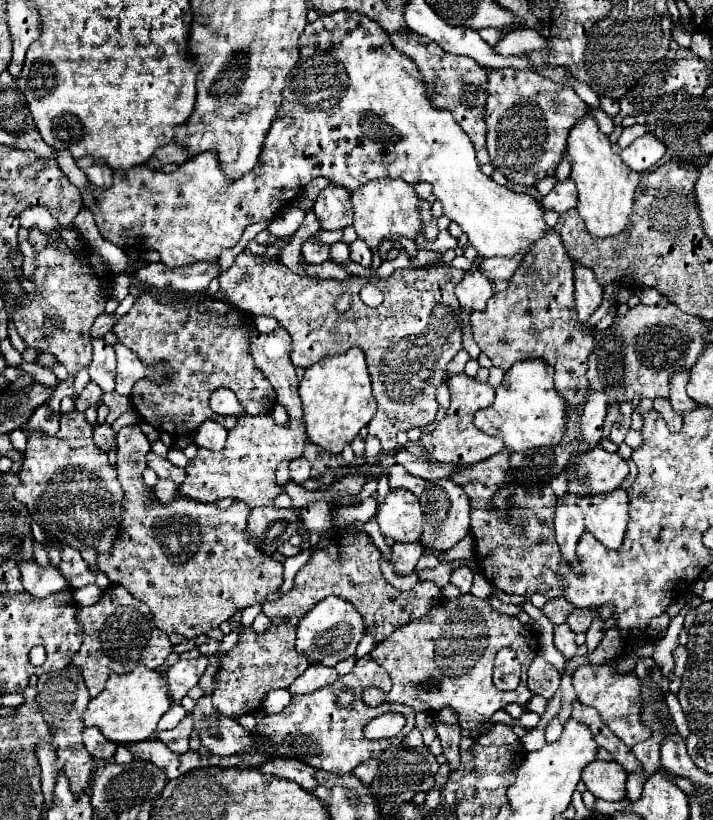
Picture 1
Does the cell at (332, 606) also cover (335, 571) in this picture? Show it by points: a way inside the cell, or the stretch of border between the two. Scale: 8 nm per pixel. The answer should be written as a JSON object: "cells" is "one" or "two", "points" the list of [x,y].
{"cells":"two","points":[[301,618],[305,617],[316,604],[319,604],[319,601],[333,594],[353,604],[353,607],[363,616],[367,629]]}

